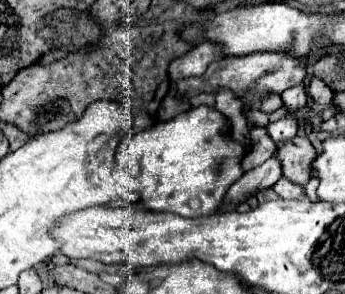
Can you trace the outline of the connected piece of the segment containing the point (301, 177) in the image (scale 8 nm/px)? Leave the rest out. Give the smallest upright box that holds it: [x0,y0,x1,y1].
[278,136,318,186]

